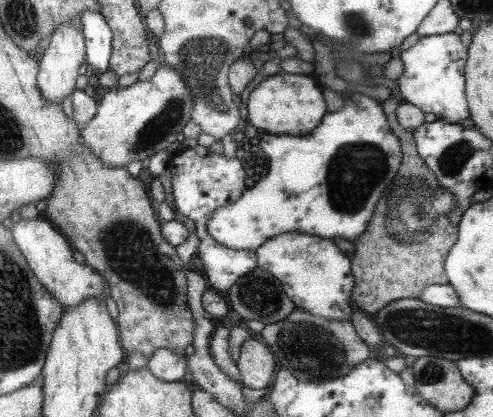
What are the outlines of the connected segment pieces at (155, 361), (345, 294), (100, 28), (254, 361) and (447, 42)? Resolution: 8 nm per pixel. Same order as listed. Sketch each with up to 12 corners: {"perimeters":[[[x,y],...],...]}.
{"perimeters":[[[160,348],[147,367],[163,382],[180,382],[186,355]],[[282,233],[256,251],[296,309],[351,320],[355,278],[334,241]],[[102,12],[81,17],[87,62],[110,72],[115,32]],[[258,340],[243,343],[236,364],[248,388],[266,388],[275,354]],[[456,33],[401,52],[404,102],[437,119],[470,117],[467,47]]]}

